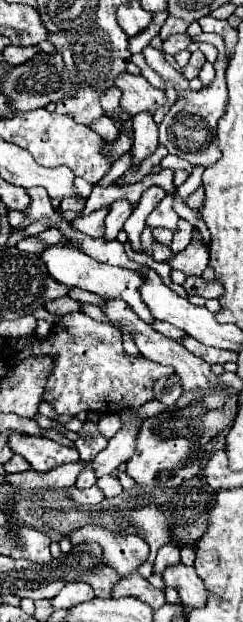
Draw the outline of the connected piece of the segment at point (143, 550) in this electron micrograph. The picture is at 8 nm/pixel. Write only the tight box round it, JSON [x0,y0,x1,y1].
[69,526,149,576]

